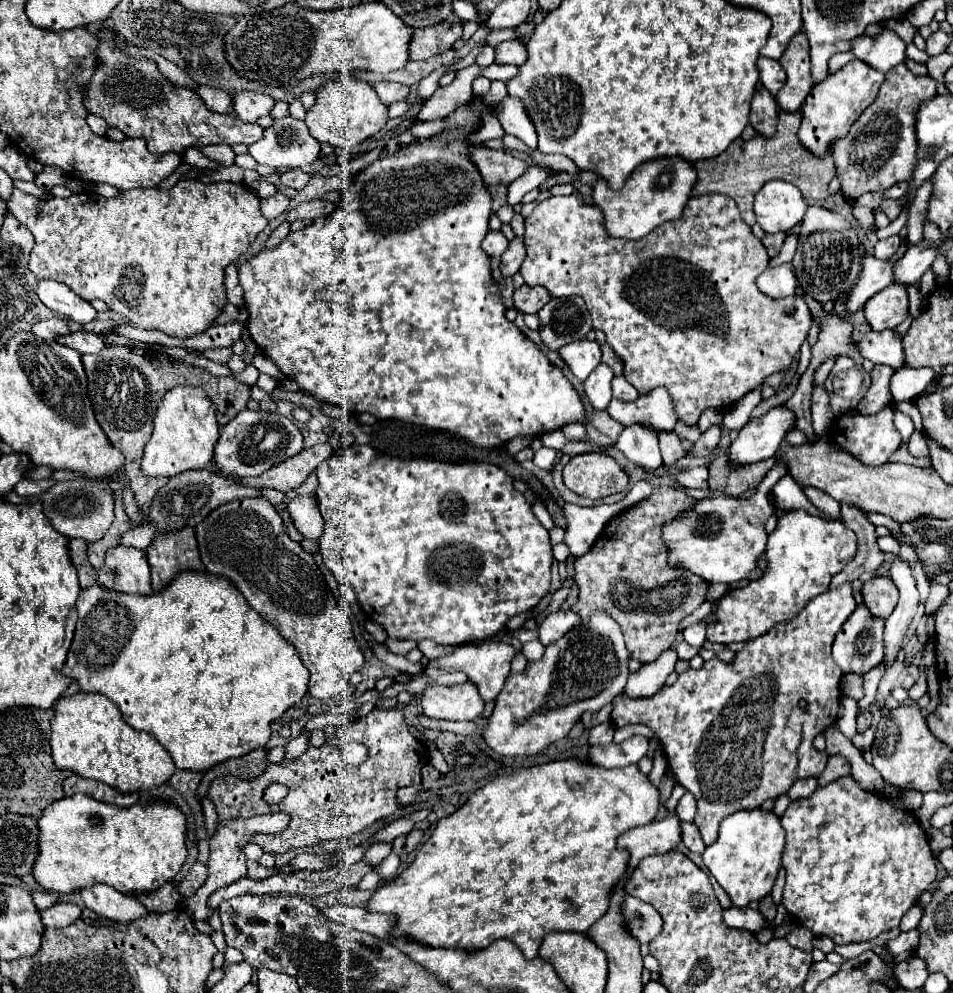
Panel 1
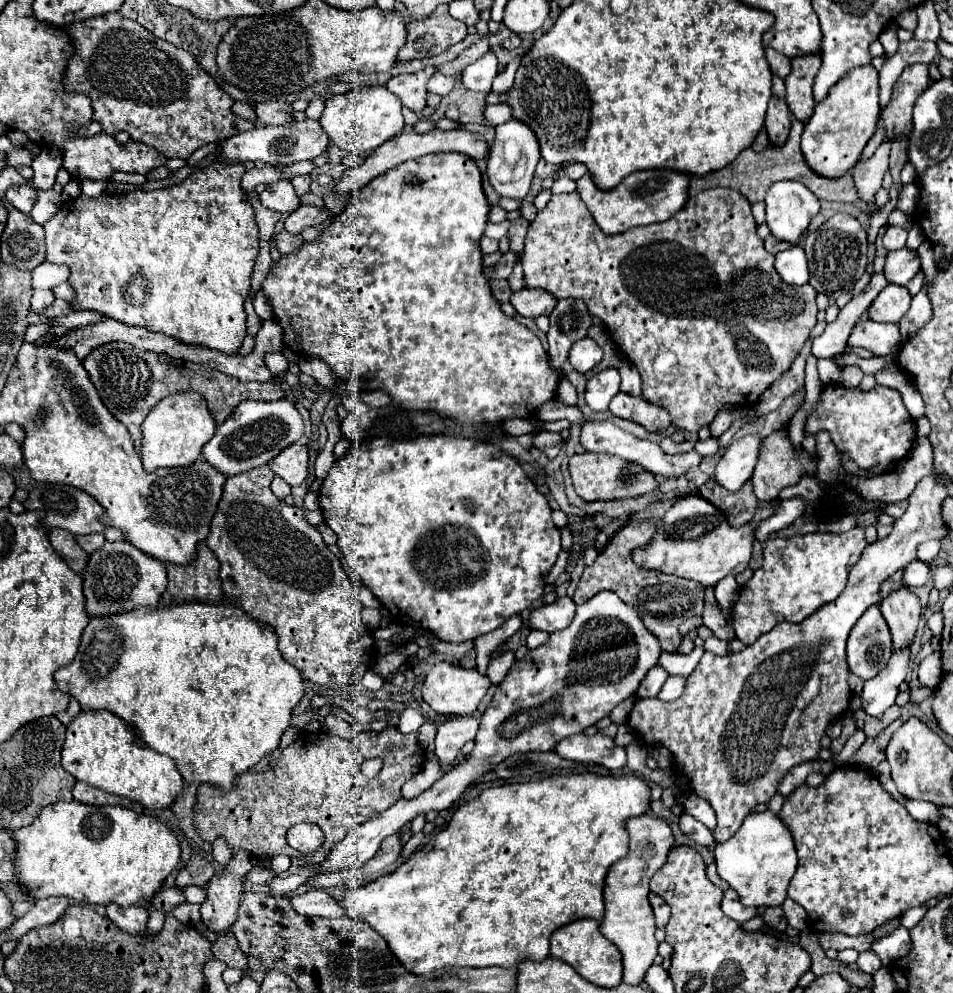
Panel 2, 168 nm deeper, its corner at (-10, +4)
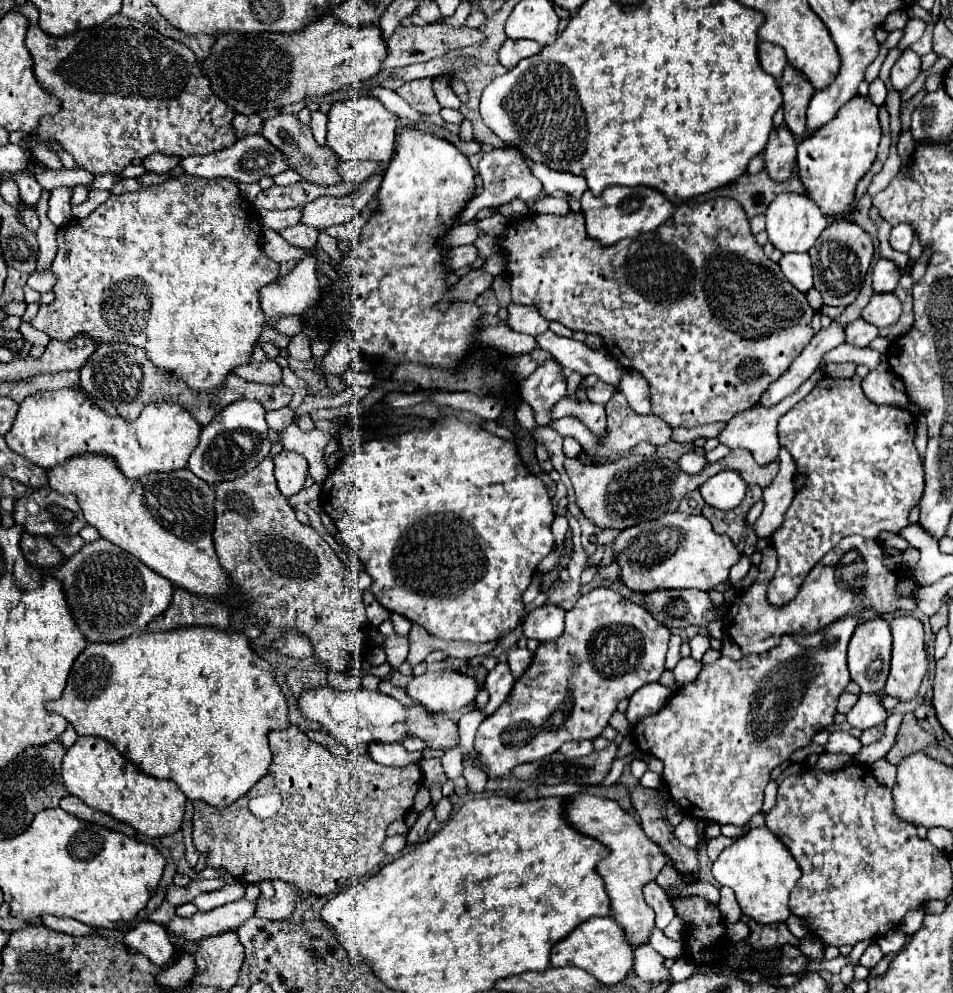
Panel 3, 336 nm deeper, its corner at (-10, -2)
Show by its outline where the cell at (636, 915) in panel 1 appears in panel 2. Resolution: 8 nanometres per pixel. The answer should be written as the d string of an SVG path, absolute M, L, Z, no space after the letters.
M655 892L649 894L649 900L651 900L651 906L653 906L653 912L655 912L655 922L657 922L657 928L665 928L667 922L669 922L669 916L671 916L671 908L669 904L657 896Z

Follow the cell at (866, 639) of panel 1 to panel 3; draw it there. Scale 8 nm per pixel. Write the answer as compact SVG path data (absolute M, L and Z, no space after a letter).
M877 616L857 626L849 642L851 680L867 694L881 692L889 674L891 630L885 618Z

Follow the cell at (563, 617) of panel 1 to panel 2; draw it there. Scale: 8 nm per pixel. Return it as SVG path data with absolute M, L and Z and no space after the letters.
M569 596L557 598L551 604L541 604L537 608L531 610L529 616L529 626L533 630L543 630L543 632L557 632L567 628L567 624L573 620L575 616L575 602Z

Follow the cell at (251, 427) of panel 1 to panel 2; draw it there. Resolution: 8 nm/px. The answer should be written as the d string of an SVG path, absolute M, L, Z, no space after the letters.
M285 398L275 402L243 400L233 408L229 418L215 428L213 438L203 446L203 460L225 476L235 476L273 460L283 448L297 442L303 434L303 420L295 406Z

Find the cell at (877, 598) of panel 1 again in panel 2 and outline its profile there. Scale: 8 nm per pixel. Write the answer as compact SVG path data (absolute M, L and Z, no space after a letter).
M901 588L891 592L879 608L883 612L883 618L889 624L893 650L909 648L913 644L913 638L921 620L921 612L923 612L919 598L907 588Z

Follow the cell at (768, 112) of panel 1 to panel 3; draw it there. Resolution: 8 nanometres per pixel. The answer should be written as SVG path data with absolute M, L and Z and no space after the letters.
M785 126L773 128L769 134L769 142L763 150L765 158L765 170L769 176L777 182L783 182L791 176L795 164L797 164L797 142L791 132L785 130Z

